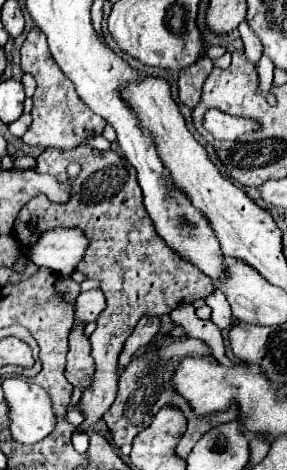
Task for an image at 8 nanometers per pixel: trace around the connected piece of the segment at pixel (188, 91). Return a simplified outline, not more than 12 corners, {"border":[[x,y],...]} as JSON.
{"border":[[204,55],[180,71],[178,97],[194,109],[214,63]]}

